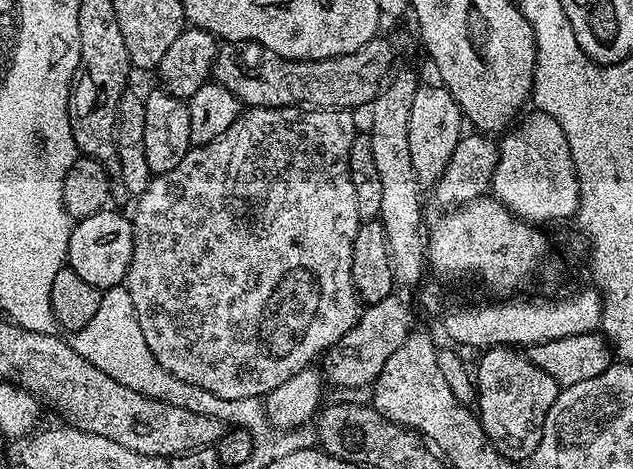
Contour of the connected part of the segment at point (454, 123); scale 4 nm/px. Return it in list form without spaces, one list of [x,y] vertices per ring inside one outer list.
[[[419,84],[416,95],[412,98],[412,115],[408,115],[408,151],[412,151],[412,167],[416,167],[416,175],[423,186],[430,187],[437,182],[448,167],[448,159],[452,159],[452,151],[456,143],[464,135],[464,118],[462,108],[452,99],[452,95],[441,84]]]

